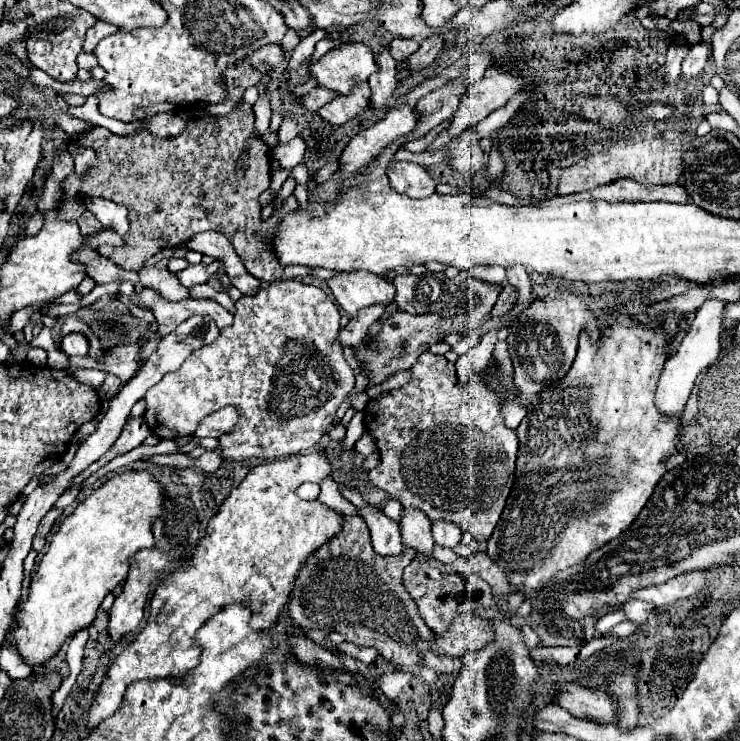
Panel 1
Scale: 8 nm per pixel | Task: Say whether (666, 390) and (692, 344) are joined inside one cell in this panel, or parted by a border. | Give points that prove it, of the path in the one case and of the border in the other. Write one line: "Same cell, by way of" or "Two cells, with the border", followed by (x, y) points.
Same cell, by way of (681, 367)

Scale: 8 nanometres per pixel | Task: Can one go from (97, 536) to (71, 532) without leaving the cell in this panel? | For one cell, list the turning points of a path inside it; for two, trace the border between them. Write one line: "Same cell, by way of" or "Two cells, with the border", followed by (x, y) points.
Same cell, by way of (84, 536)

